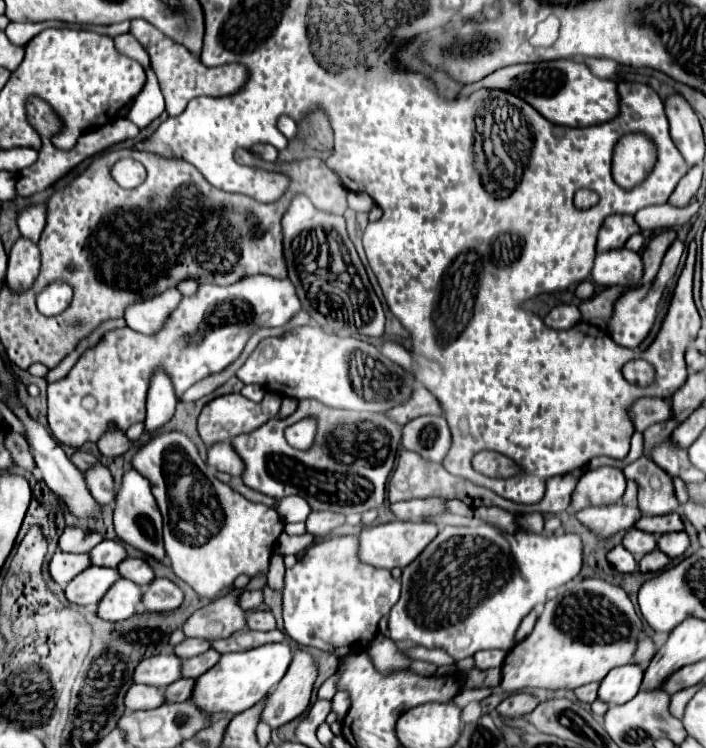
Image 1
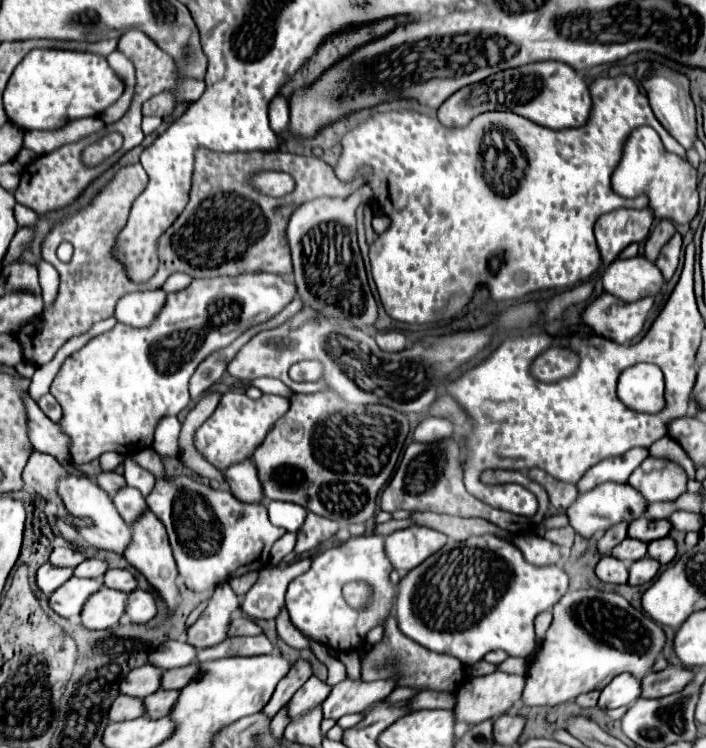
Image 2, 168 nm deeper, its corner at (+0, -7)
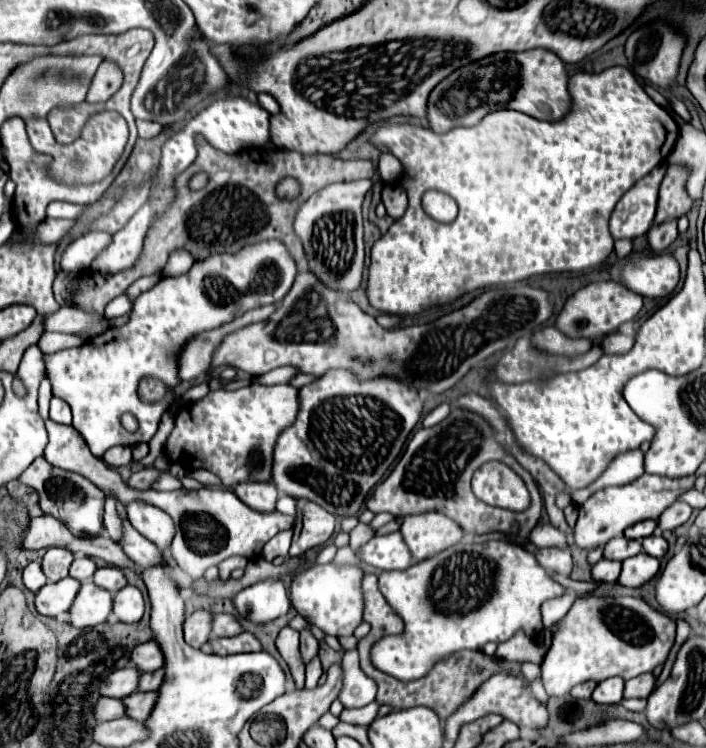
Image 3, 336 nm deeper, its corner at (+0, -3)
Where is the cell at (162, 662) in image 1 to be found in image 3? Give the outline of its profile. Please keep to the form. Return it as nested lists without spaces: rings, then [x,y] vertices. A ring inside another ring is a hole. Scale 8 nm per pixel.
[[[127,666],[121,670],[113,670],[99,686],[99,694],[109,698],[125,698],[137,690],[137,682],[139,682],[137,668]]]

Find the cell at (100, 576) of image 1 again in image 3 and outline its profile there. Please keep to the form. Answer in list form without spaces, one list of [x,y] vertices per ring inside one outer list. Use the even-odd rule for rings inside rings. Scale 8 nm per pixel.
[[[71,576],[53,582],[53,584],[45,584],[37,594],[35,594],[35,608],[41,616],[59,616],[63,612],[67,612],[79,592],[79,582]]]

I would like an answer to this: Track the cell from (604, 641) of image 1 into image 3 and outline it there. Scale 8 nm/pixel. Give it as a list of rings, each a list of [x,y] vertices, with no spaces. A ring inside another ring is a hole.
[[[585,596],[575,600],[567,616],[563,618],[563,624],[559,632],[553,638],[553,644],[549,652],[545,654],[545,660],[541,664],[543,672],[543,686],[549,696],[565,696],[575,684],[593,680],[601,682],[611,676],[619,676],[623,680],[635,678],[645,672],[653,672],[657,666],[665,664],[671,648],[675,644],[675,620],[667,614],[651,608],[645,600],[633,598],[633,596]]]

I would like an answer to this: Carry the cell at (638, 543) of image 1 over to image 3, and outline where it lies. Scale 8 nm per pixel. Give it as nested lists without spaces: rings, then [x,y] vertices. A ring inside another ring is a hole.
[[[617,536],[603,546],[603,558],[607,558],[607,560],[623,562],[625,558],[637,556],[639,552],[643,552],[641,540],[629,540],[625,536]]]

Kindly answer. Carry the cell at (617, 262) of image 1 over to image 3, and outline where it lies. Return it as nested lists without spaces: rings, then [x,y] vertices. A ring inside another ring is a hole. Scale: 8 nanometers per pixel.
[[[671,254],[649,258],[633,256],[623,264],[623,284],[633,292],[649,298],[665,298],[675,292],[681,280],[679,262]]]

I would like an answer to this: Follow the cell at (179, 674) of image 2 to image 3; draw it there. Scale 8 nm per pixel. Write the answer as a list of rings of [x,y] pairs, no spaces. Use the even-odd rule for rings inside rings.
[[[155,670],[155,672],[147,672],[147,674],[141,674],[139,676],[139,688],[137,690],[143,690],[143,692],[155,692],[163,682],[163,670]]]

